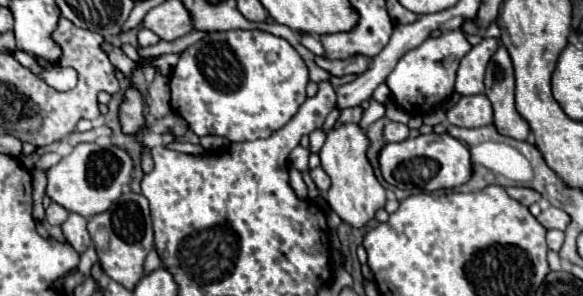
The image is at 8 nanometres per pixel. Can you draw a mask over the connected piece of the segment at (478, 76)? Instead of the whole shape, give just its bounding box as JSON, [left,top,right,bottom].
[455,39,499,95]

